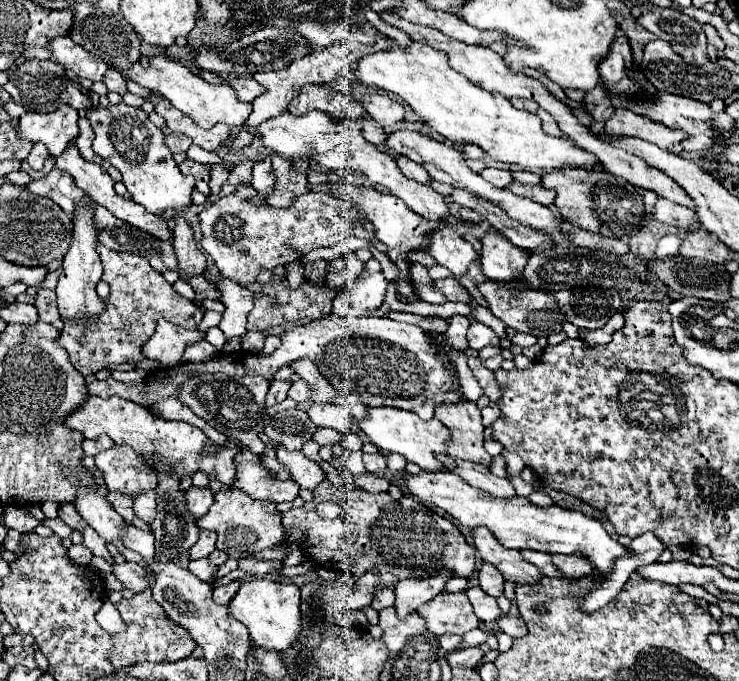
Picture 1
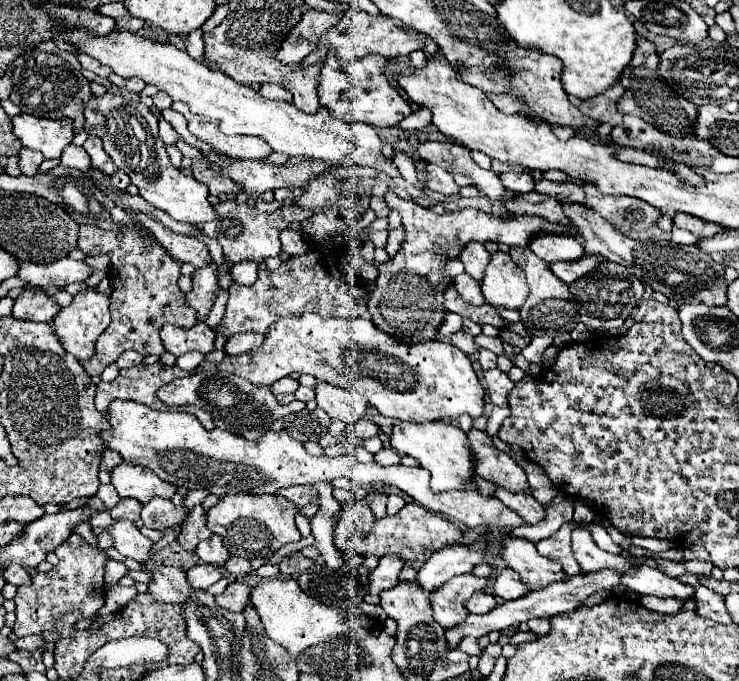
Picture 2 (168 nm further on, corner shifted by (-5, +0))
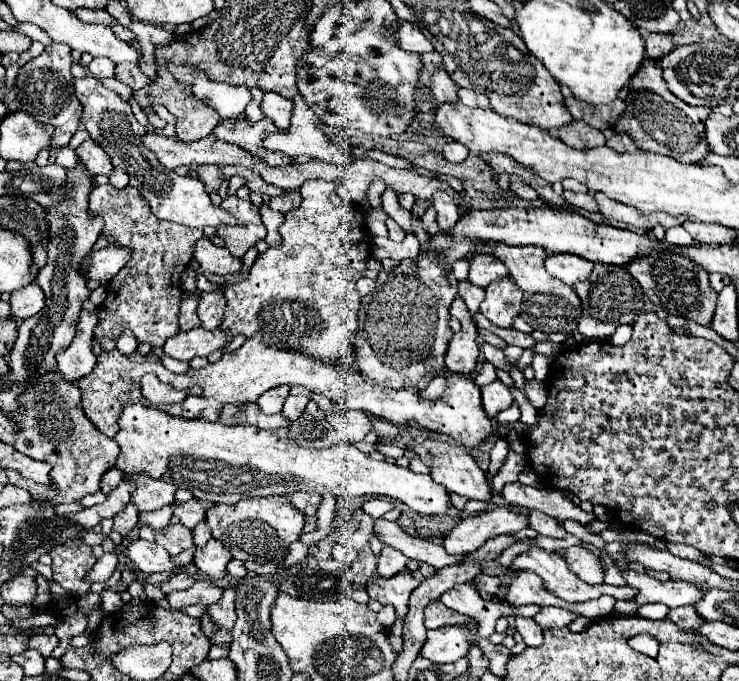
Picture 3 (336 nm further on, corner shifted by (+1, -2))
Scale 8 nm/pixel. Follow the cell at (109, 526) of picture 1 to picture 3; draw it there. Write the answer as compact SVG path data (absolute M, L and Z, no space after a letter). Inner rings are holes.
M136 540L130 544L126 556L130 560L134 560L134 564L146 572L146 574L154 574L154 572L172 572L176 570L176 564L172 560L172 556L158 544L154 542L144 542L144 540Z

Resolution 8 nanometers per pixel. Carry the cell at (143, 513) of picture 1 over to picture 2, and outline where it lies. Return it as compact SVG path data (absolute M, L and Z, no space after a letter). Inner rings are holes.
M152 498L148 504L144 504L140 518L142 518L142 522L144 522L146 528L164 530L168 526L184 522L186 514L188 514L188 510L178 510L166 498Z

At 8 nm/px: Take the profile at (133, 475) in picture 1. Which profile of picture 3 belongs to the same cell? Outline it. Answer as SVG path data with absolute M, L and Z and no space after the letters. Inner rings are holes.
M138 474L138 476L128 476L134 478L136 484L136 492L132 494L132 502L138 506L140 512L146 510L160 510L164 506L174 504L174 494L176 494L176 486L170 482L162 482L162 480L154 480L146 474Z

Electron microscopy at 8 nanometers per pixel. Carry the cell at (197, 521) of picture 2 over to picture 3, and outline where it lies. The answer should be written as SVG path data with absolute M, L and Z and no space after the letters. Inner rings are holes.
M168 524L166 528L156 530L154 536L156 536L154 542L164 546L172 556L194 546L192 530L186 530L186 526L182 526L182 524Z

